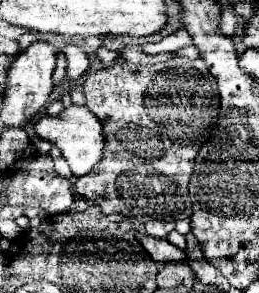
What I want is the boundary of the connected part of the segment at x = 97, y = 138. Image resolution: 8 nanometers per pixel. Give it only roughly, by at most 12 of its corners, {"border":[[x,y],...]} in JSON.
{"border":[[69,105],[41,115],[35,137],[55,145],[77,177],[101,161],[99,119]]}

